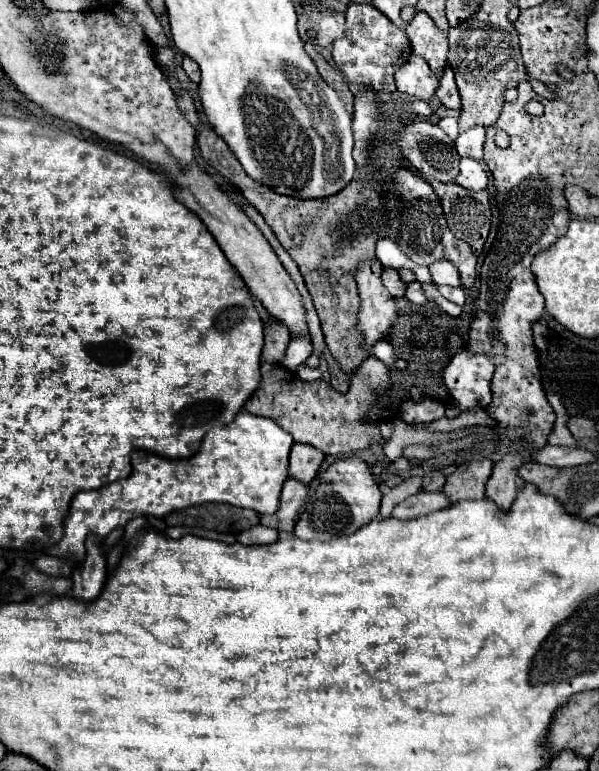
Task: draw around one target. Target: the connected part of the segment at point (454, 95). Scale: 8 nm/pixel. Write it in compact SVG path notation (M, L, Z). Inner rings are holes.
M447 66L441 74L441 86L437 90L437 98L447 106L447 108L461 108L461 98L459 98L459 90L455 86L455 78L453 78L453 70Z

